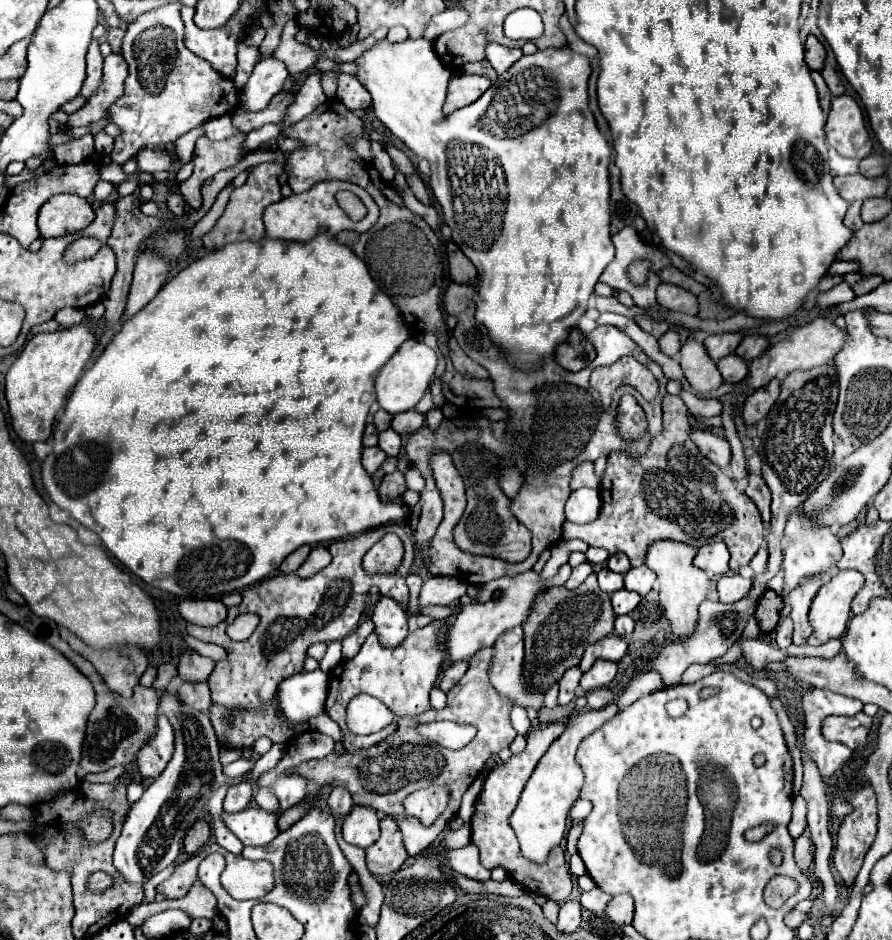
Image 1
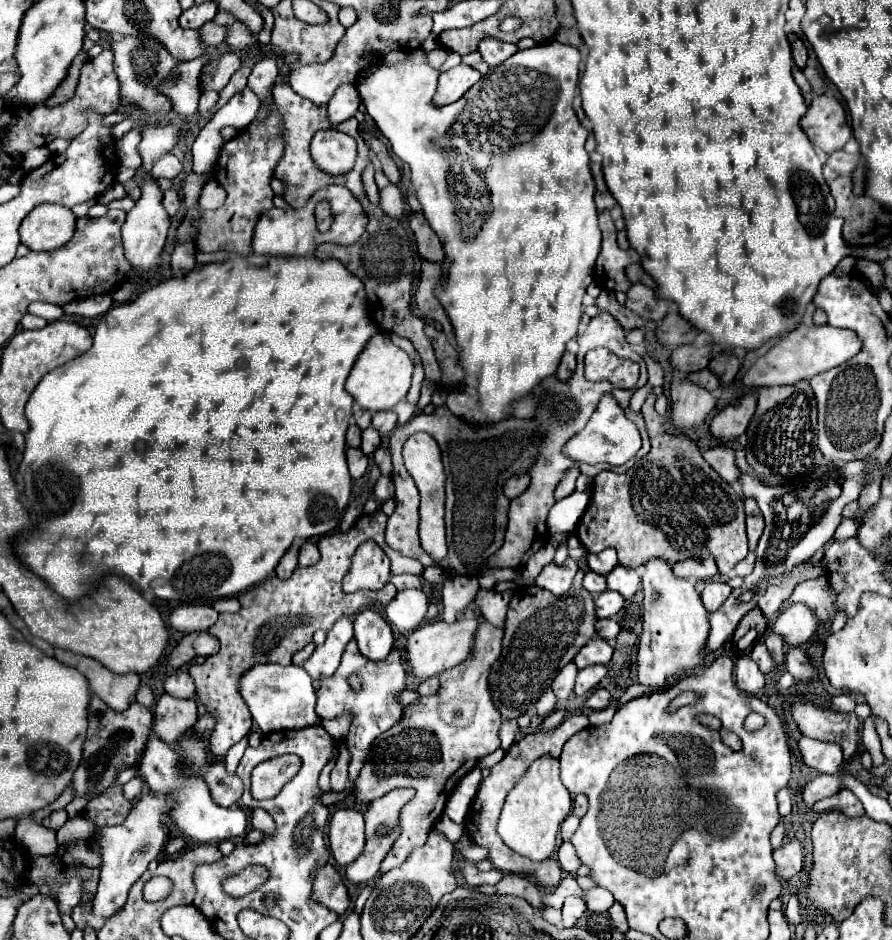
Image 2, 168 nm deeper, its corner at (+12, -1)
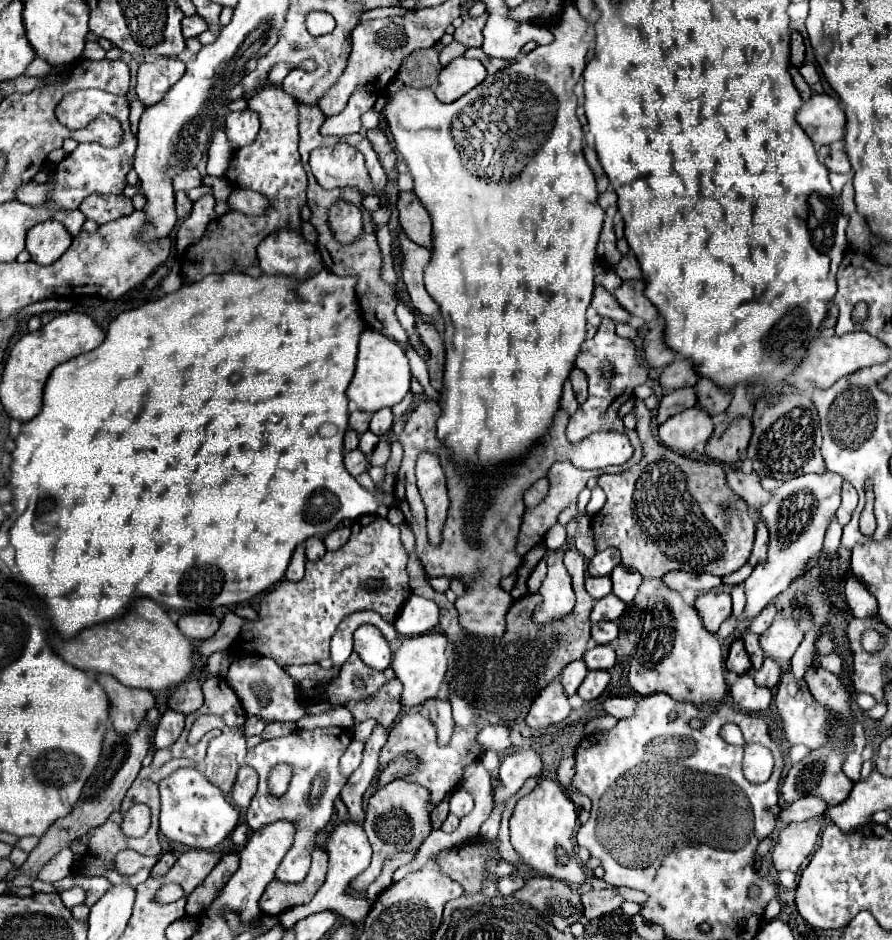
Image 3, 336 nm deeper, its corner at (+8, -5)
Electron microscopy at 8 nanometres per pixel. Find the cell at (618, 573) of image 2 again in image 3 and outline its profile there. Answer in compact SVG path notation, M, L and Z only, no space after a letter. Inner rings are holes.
M618 565L612 571L610 579L612 579L612 593L616 597L620 597L622 601L626 601L626 603L630 603L634 599L636 591L638 591L638 587L642 583L640 573L636 573L634 569L628 569L624 565Z

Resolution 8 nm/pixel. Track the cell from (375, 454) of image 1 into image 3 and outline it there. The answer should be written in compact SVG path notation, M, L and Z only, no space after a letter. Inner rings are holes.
M354 449L344 455L344 465L352 477L358 477L360 473L364 473L368 469L368 459L364 453L360 453L360 449Z

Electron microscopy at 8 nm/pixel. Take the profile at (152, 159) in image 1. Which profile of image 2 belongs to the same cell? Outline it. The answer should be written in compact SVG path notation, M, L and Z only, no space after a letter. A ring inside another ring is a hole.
M168 155L168 157L162 157L162 159L156 161L156 165L154 165L154 169L152 169L152 175L154 175L156 179L160 179L160 177L176 179L176 177L182 173L182 169L184 169L182 161L180 161L176 155Z

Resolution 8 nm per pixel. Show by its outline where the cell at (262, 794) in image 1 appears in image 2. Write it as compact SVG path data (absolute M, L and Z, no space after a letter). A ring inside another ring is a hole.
M254 809L252 811L252 827L262 831L264 837L272 837L272 833L274 833L274 821L264 809Z

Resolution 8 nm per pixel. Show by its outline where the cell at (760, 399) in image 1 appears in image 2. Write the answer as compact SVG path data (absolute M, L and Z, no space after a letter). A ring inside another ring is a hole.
M742 397L736 405L722 409L710 423L712 437L720 441L736 441L748 427L756 409L756 397Z

